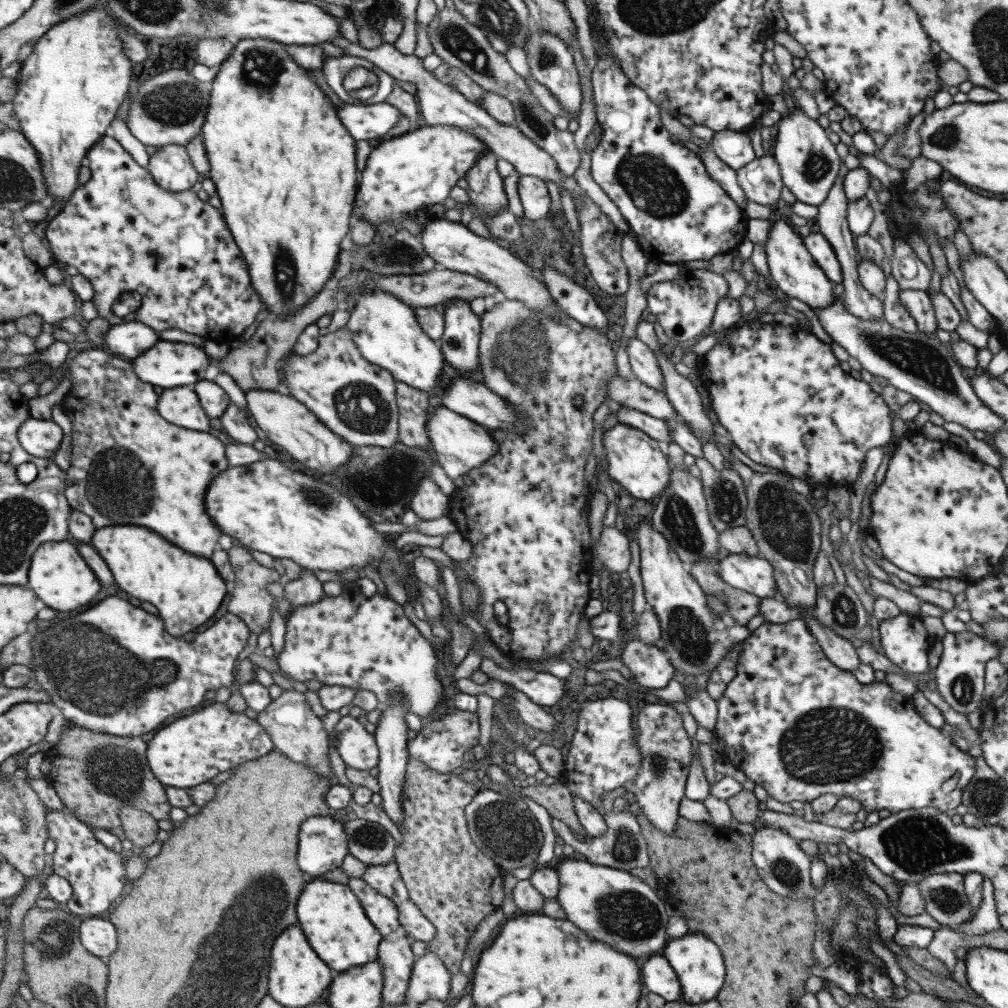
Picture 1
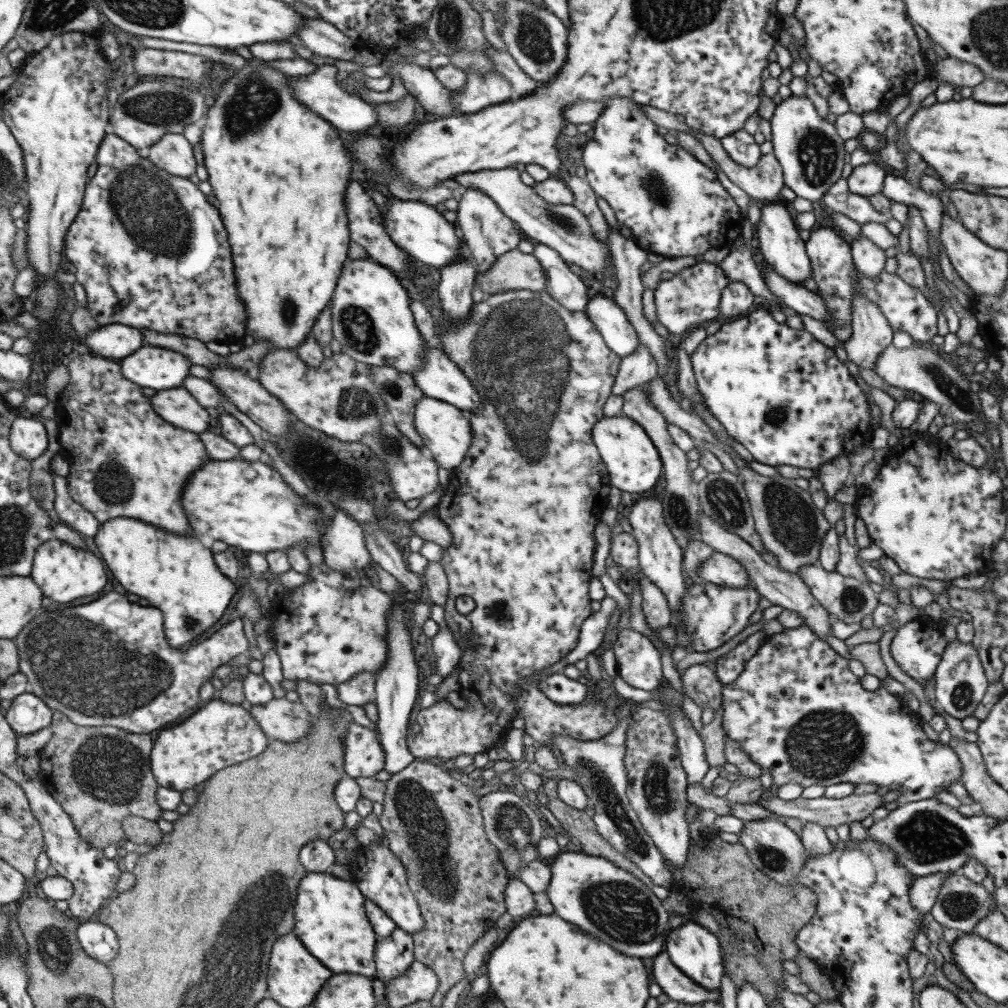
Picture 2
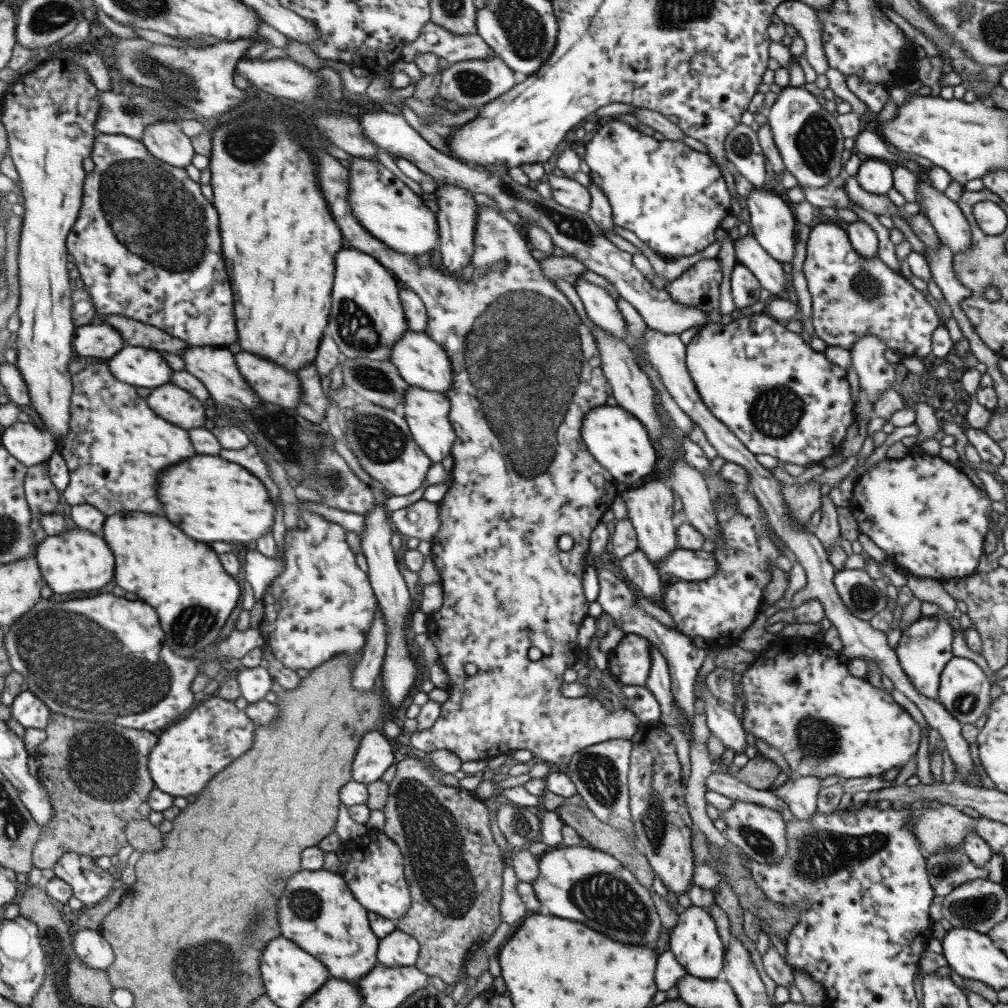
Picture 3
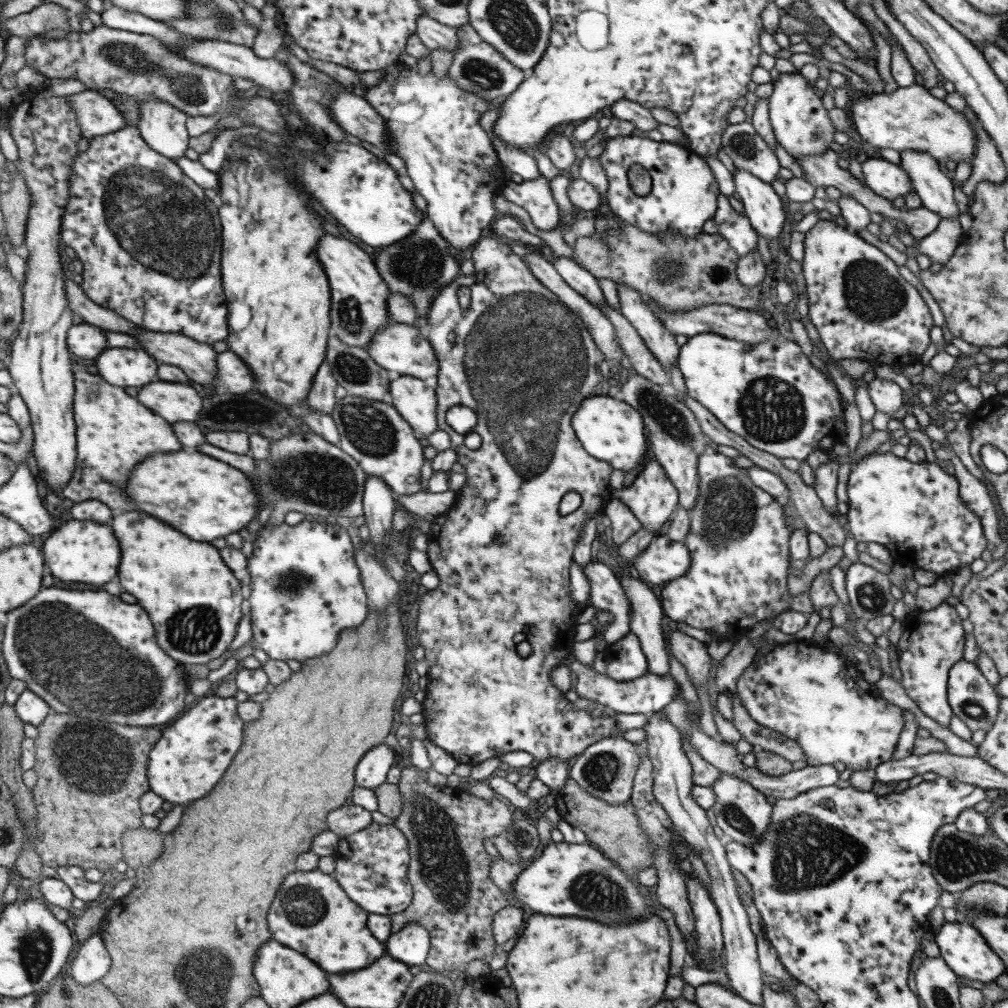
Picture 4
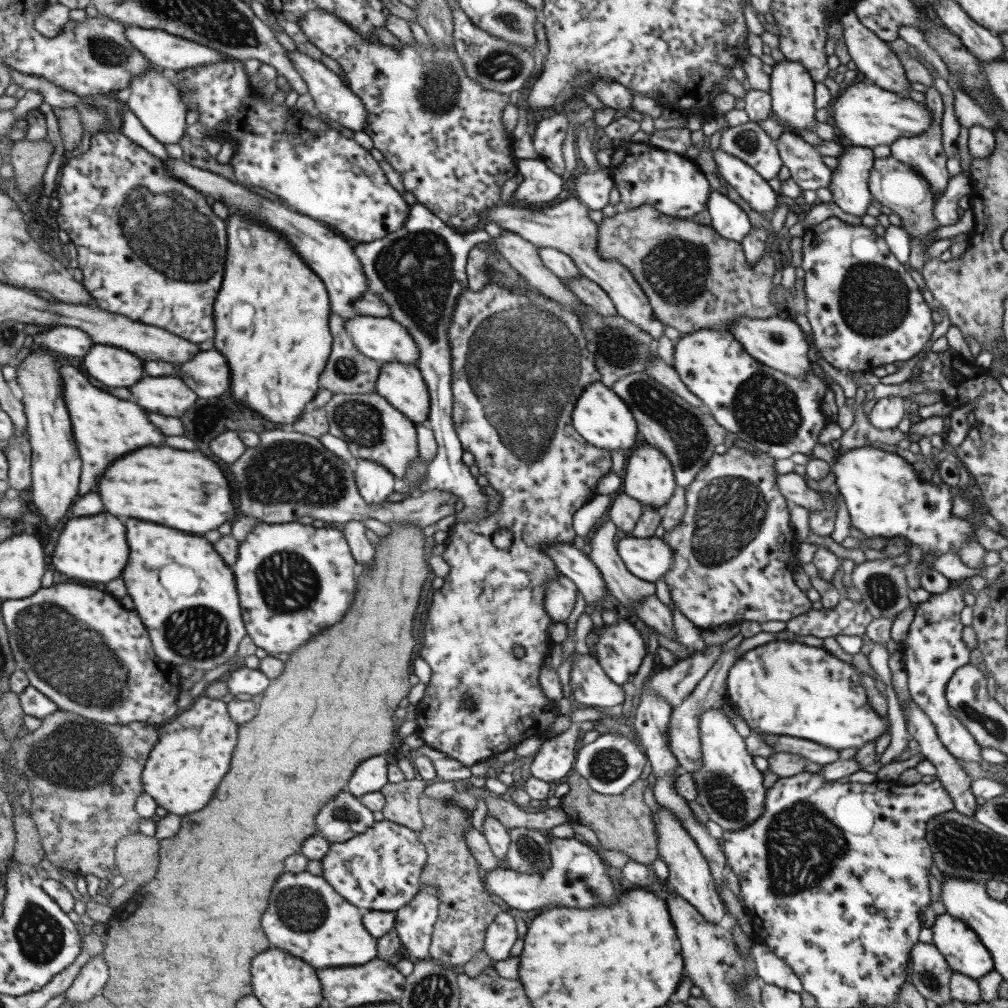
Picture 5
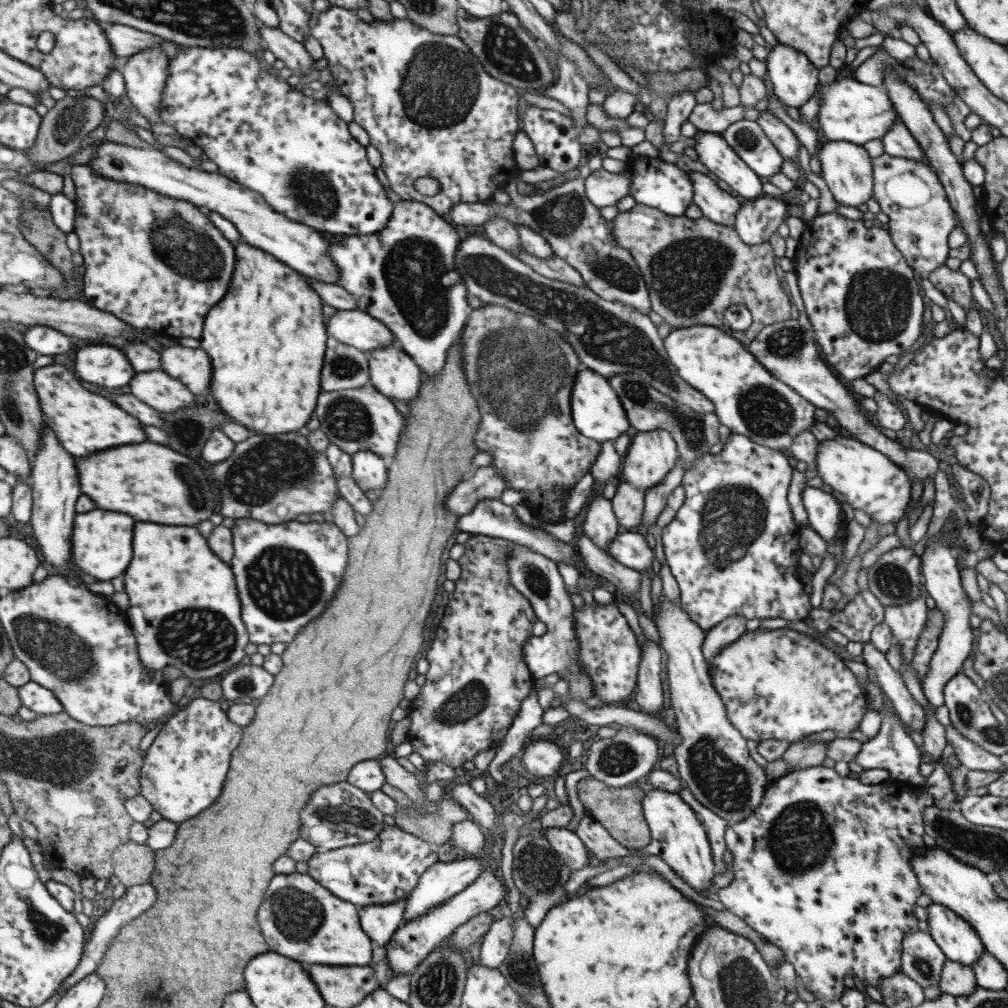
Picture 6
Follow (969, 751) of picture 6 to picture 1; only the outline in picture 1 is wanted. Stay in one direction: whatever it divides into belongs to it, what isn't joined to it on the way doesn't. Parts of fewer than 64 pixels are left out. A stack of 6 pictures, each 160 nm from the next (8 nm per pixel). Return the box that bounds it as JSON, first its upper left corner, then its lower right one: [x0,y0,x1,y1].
[877,614,933,675]

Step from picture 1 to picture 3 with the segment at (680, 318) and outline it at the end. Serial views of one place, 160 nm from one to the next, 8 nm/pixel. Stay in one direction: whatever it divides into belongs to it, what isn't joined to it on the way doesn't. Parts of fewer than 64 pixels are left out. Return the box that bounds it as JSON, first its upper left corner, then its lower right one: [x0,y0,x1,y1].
[664,258,721,313]

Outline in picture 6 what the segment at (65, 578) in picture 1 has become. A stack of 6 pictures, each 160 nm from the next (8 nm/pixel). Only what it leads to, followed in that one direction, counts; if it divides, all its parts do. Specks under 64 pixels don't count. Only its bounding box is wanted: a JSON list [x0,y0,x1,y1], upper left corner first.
[72,508,133,581]

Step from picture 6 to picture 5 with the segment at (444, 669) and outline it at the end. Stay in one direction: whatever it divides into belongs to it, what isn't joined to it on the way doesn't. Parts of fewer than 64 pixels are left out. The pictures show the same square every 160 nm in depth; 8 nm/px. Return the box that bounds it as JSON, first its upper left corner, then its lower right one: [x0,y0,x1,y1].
[413,280,611,767]

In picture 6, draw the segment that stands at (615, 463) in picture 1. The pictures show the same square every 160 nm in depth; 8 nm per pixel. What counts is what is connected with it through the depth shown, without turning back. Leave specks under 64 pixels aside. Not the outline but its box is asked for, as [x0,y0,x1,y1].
[570,368,629,444]

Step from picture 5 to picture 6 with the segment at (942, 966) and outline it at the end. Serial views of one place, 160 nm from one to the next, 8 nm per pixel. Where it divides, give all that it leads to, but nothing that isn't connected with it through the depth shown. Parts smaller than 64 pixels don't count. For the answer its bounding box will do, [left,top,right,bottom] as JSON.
[900,931,946,988]

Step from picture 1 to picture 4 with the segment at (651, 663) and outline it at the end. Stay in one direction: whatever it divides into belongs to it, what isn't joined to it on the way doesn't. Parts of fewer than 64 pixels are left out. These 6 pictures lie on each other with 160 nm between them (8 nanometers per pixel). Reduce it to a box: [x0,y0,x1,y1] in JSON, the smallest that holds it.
[604,631,648,681]

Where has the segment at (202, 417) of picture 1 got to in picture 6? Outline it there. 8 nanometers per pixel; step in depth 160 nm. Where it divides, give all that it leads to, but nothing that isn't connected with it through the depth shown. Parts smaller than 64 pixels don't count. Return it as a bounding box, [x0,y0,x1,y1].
[129,368,195,412]

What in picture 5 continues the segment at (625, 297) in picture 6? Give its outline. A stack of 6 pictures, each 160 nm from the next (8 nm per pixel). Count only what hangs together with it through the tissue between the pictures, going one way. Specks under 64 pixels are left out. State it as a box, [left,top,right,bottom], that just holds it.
[481,196,664,343]

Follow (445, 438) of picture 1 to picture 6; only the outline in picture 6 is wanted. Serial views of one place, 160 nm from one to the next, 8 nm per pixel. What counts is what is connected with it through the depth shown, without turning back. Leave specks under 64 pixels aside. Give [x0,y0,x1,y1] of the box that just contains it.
[368,344,420,402]

